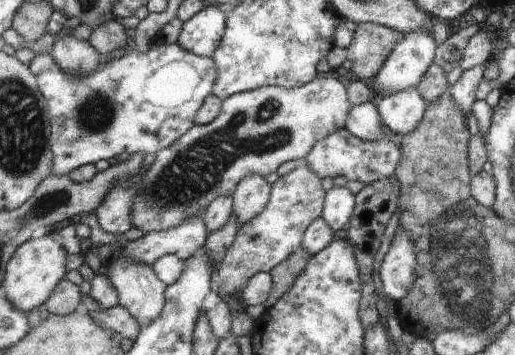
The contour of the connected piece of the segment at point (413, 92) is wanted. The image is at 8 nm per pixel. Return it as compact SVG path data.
M417 87L377 98L375 104L382 122L398 138L412 133L420 125L428 105L424 97L418 93Z

